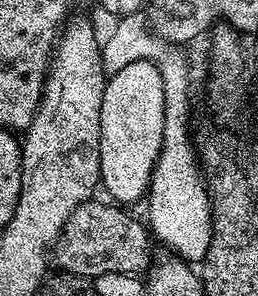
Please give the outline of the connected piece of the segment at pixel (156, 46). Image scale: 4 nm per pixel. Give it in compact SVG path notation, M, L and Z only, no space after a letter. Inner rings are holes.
M130 23L115 24L118 26L101 42L104 71L109 75L120 71L120 67L128 67L133 61L152 61L162 72L166 88L166 134L162 140L162 153L150 177L148 228L155 238L160 237L172 248L169 250L185 262L201 263L206 260L212 239L213 215L196 145L194 141L190 142L190 133L186 130L186 120L190 117L190 69L185 59L174 50L177 48L167 44L157 32L146 30L142 25L126 24Z

